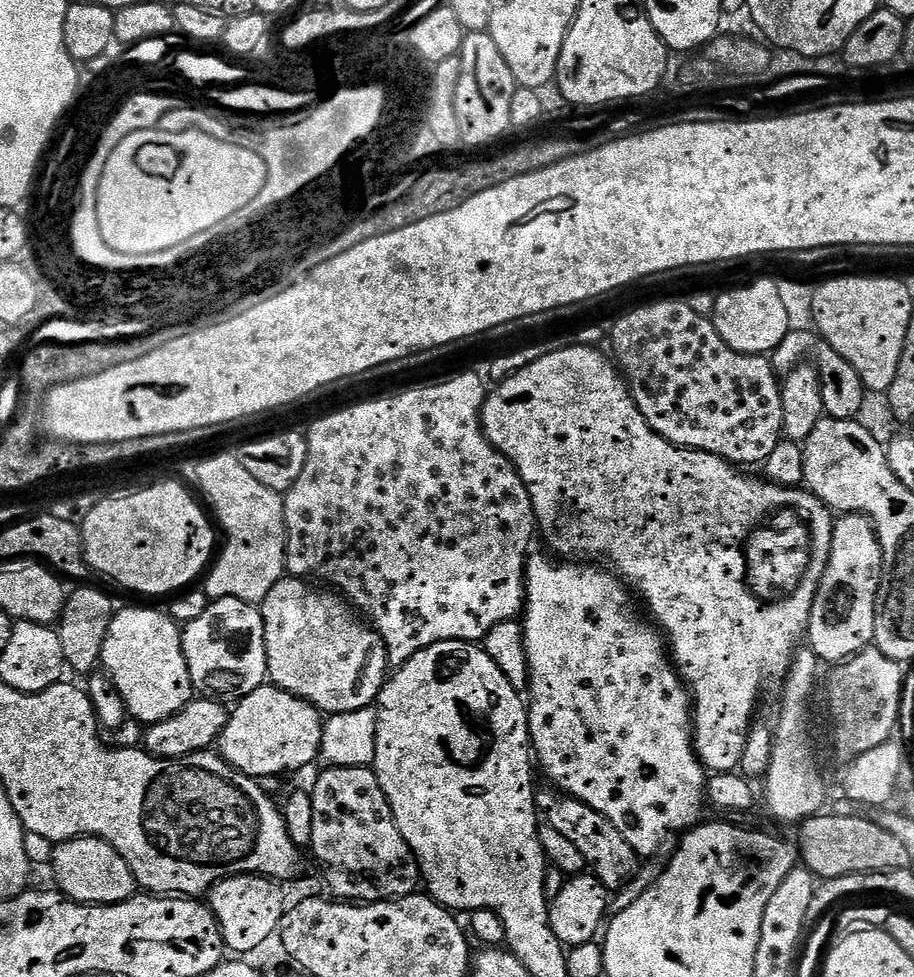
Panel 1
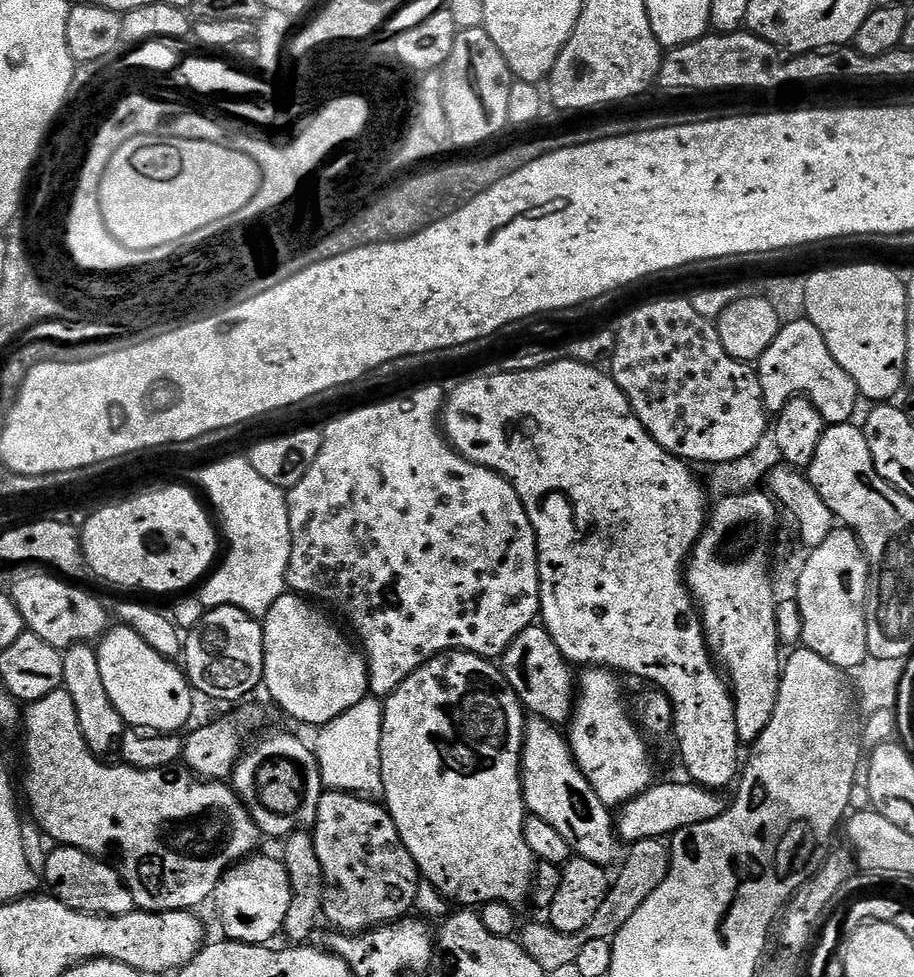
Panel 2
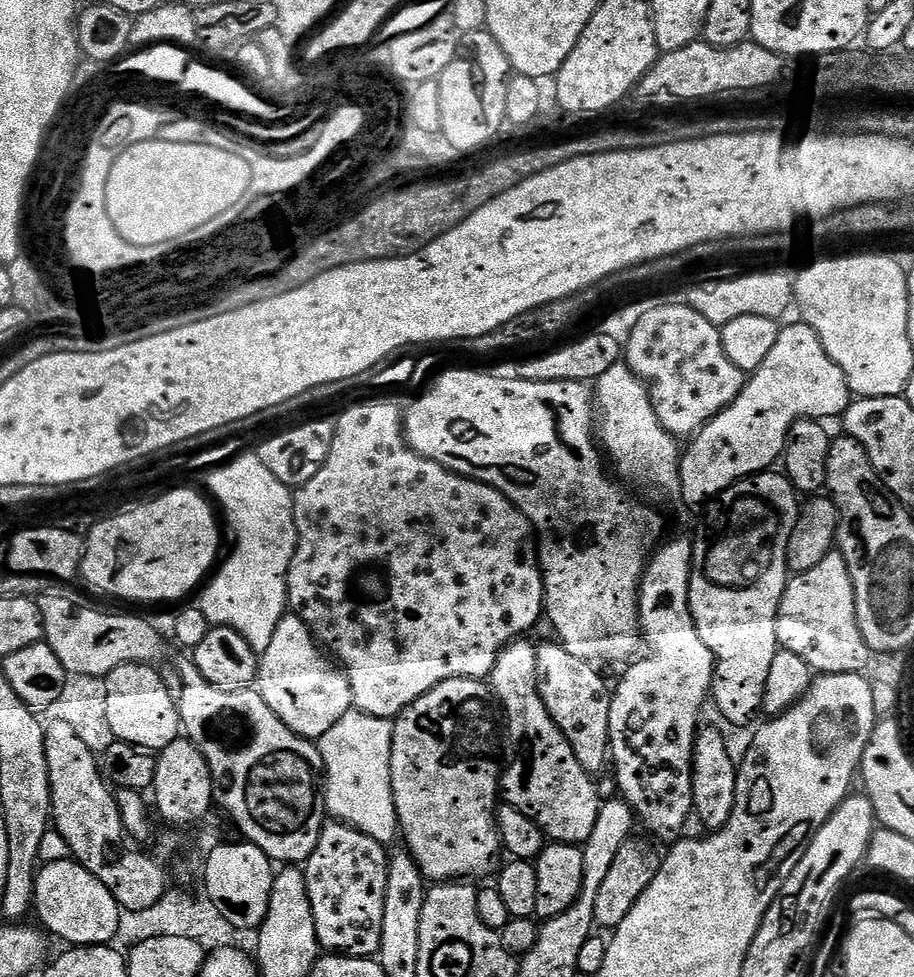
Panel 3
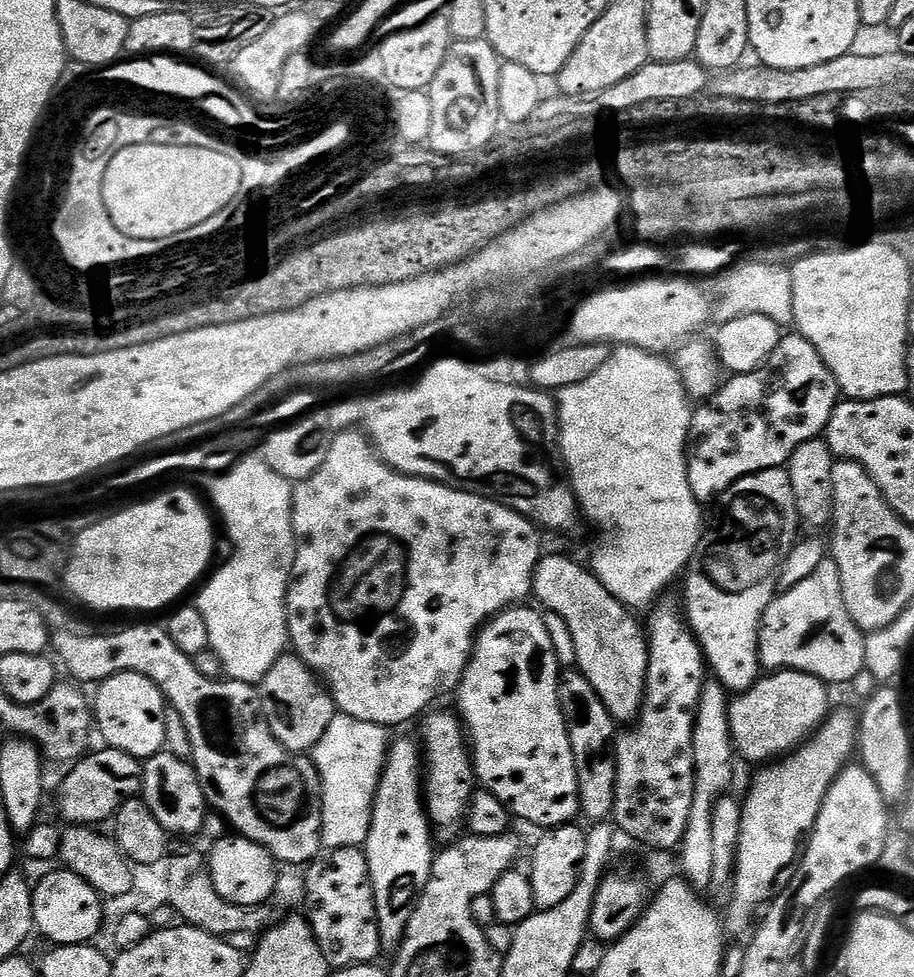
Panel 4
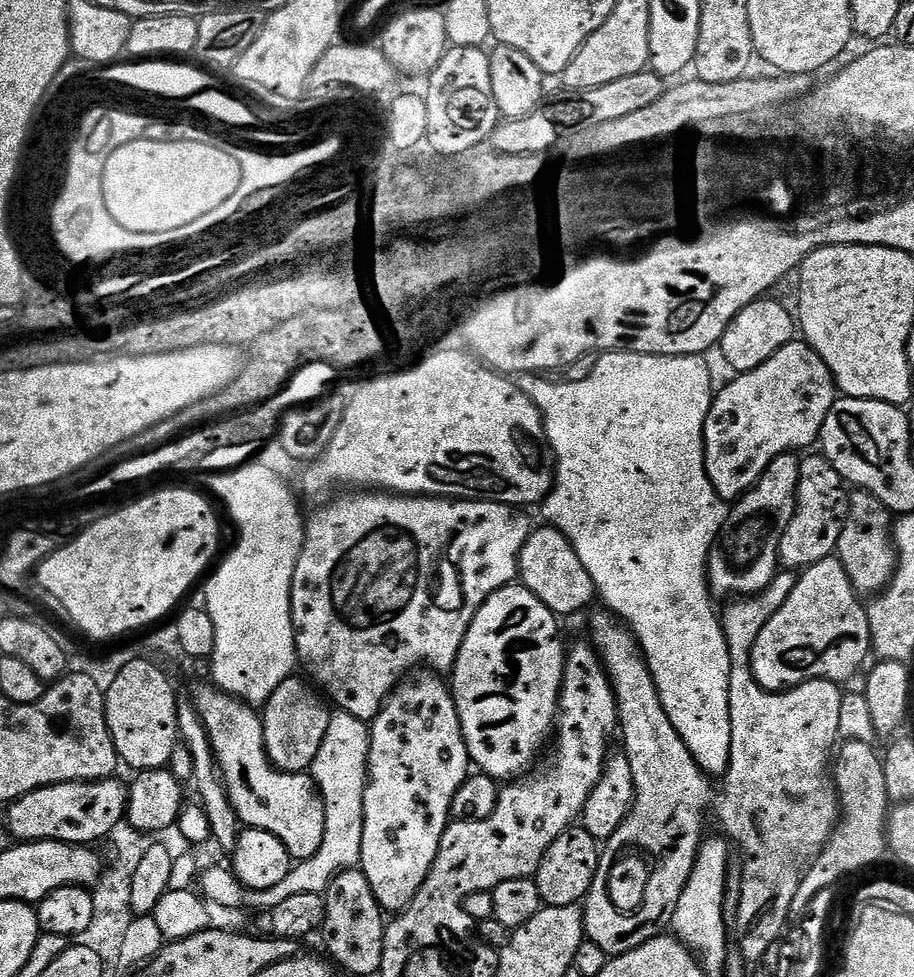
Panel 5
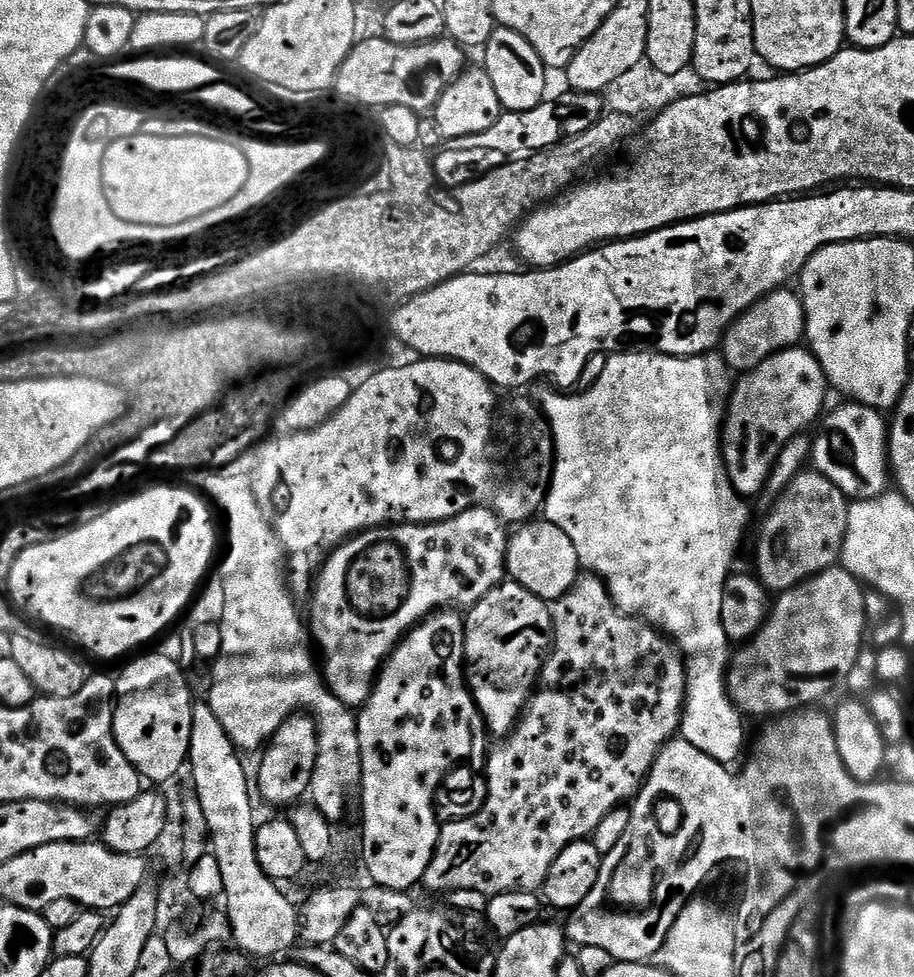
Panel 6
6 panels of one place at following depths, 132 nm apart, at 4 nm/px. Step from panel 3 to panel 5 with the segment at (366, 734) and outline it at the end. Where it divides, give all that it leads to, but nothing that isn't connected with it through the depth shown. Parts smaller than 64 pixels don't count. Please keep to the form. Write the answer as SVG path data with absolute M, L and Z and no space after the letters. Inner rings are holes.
M339 710L331 713L330 726L326 726L326 738L322 738L322 746L318 746L318 754L310 769L310 775L320 789L326 810L326 834L322 834L322 846L318 846L318 854L308 860L299 861L292 872L286 874L286 878L282 878L278 886L270 886L270 890L254 891L246 887L225 865L203 869L198 878L201 895L213 907L262 912L279 906L298 894L322 894L330 882L338 874L342 874L342 870L357 867L362 854L364 791L368 785L368 751L371 737L369 725L354 718L354 714Z

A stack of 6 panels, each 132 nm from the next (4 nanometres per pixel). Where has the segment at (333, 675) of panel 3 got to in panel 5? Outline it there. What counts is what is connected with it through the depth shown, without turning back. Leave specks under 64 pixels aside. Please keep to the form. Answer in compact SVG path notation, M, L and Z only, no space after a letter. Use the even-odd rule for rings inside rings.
M296 679L283 680L262 708L268 759L282 772L311 769L318 746L322 746L322 738L326 738L326 726L330 726L329 705L323 699L320 701L302 681Z

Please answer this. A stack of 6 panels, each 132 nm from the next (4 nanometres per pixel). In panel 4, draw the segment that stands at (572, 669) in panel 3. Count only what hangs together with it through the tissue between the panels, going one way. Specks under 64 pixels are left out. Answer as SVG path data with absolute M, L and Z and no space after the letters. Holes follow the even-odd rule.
M571 670L571 671L572 672L565 671L563 675L561 675L560 677L560 709L564 712L564 720L568 723L568 733L570 734L570 746L574 750L574 762L576 763L576 773L578 774L578 794L580 795L580 810L581 810L583 819L585 818L588 819L588 822L604 822L604 821L607 821L609 817L613 815L612 812L615 806L616 750L614 745L618 737L618 729L616 730L616 728L618 728L618 724L617 724L617 721L613 720L612 715L606 710L606 706L602 702L602 698L598 698L598 694L594 690L594 686L590 686L590 682L587 680L587 678L585 678L585 676L583 676L583 674L581 674L579 670Z

